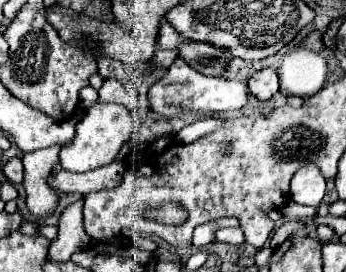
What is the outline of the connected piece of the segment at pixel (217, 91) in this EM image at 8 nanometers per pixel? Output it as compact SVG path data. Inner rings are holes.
M176 57L176 61L168 67L166 77L150 89L150 105L156 113L164 117L176 117L180 111L198 111L198 113L222 113L222 111L240 111L248 103L248 87L240 81L230 81L222 77L206 77L194 71L184 59Z

